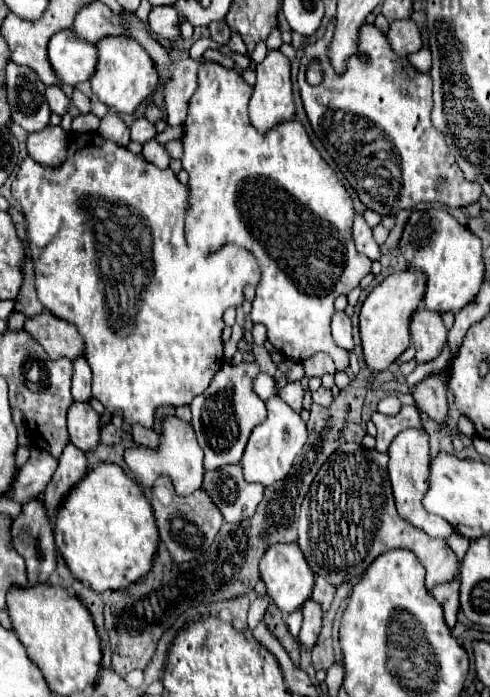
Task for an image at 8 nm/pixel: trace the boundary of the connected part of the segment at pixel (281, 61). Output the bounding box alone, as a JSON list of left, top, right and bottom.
[248,50,294,132]

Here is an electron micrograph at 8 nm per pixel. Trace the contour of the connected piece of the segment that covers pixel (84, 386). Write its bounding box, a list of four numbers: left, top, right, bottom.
[72,358,92,402]

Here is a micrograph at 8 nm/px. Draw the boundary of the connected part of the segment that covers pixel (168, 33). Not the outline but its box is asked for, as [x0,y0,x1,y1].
[150,6,180,38]

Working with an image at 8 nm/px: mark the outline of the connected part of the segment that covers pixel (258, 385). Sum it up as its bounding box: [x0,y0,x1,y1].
[254,374,278,400]

